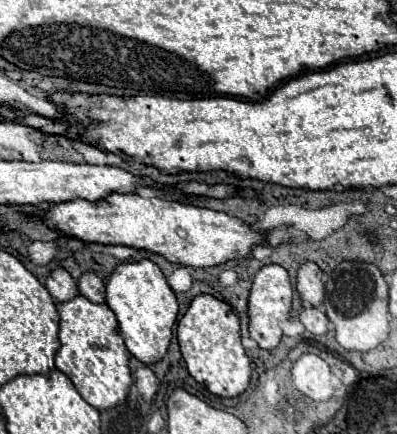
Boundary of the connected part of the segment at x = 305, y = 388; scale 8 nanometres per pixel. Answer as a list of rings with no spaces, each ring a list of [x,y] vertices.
[[[301,355],[291,369],[291,377],[293,385],[313,401],[327,401],[335,393],[331,385],[331,367],[319,355]]]

